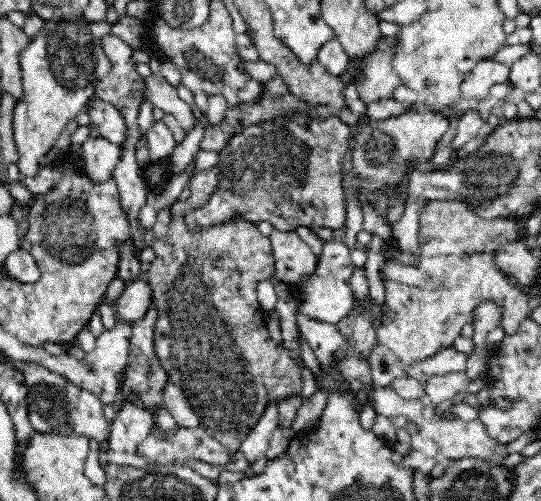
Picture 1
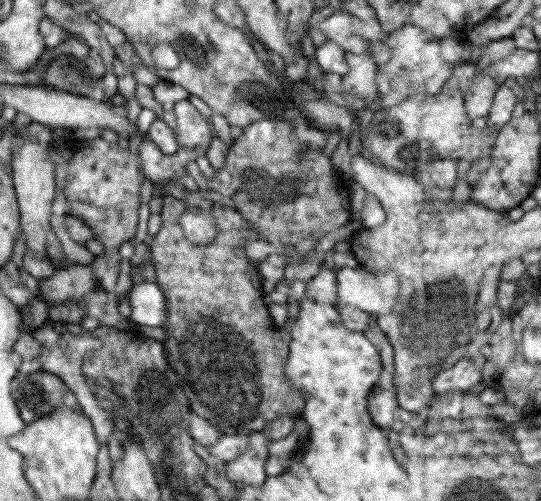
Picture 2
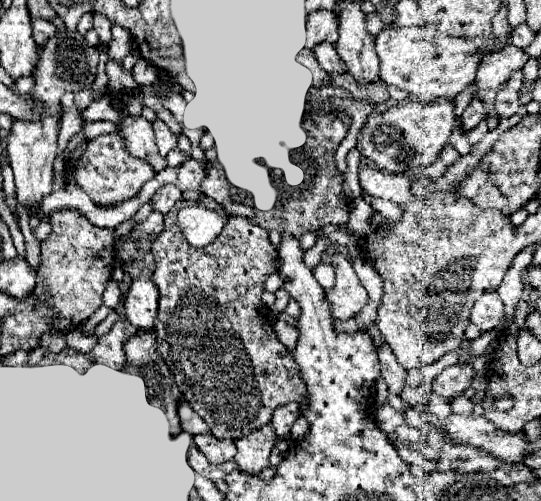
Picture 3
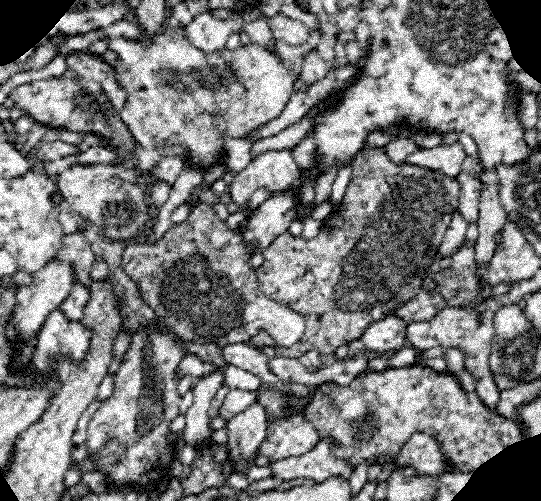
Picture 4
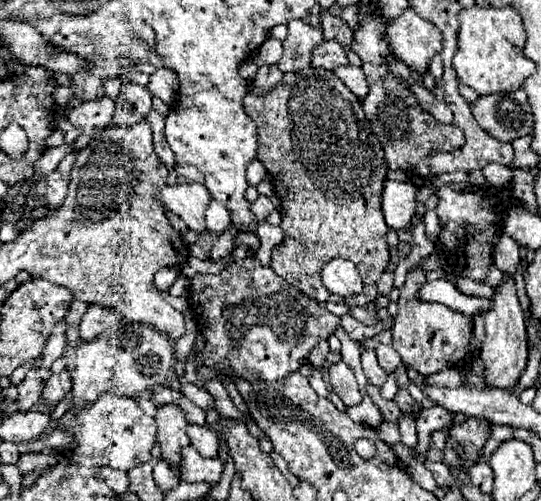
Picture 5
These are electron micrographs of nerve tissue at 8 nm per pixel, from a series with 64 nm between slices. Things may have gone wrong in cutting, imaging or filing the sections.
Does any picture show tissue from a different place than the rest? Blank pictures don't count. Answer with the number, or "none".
none

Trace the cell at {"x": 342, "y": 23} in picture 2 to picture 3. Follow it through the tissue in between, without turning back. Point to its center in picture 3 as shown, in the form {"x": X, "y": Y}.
{"x": 322, "y": 25}

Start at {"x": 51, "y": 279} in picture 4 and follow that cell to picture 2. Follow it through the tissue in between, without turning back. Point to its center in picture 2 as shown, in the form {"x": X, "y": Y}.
{"x": 360, "y": 82}

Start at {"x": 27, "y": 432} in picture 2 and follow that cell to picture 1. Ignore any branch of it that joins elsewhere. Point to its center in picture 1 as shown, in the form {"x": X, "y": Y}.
{"x": 54, "y": 465}

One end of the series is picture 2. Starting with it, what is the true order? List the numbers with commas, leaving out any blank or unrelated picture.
2, 5, 3, 4, 1

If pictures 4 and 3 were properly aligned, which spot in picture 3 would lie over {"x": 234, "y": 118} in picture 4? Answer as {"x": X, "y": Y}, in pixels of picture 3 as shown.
{"x": 402, "y": 291}

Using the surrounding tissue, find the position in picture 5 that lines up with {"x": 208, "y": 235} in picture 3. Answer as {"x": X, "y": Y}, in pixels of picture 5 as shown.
{"x": 332, "y": 269}

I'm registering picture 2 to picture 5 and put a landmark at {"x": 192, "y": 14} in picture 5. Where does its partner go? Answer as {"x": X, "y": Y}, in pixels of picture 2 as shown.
{"x": 360, "y": 483}

